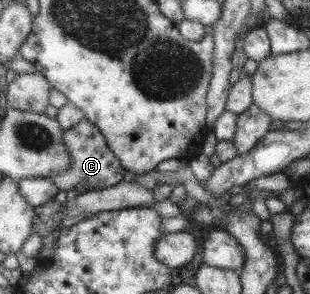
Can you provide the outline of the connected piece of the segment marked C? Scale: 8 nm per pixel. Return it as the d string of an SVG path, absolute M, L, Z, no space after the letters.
M81 120L73 128L64 130L63 145L67 147L67 155L71 159L71 164L62 172L47 174L47 178L53 182L55 187L61 191L75 191L76 194L89 191L91 189L105 188L115 185L127 176L127 171L119 163L119 159L107 147L107 143L102 133L87 120Z

